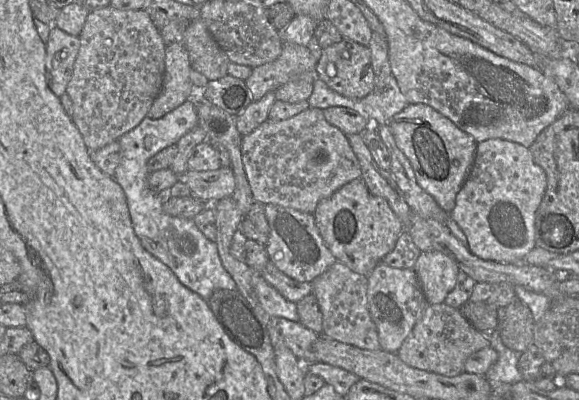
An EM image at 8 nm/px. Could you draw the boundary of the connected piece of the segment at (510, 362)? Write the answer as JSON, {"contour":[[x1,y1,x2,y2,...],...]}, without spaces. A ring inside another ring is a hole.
{"contour":[[497,329,488,334,488,339,490,347,498,354,497,361,485,374,485,378,488,382,515,384,522,381,523,378,518,369,518,361,522,353,507,348,502,343]]}

